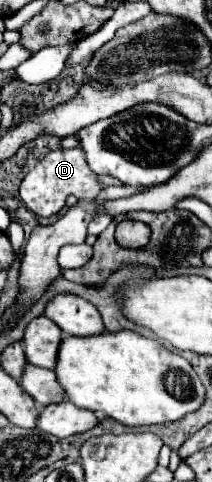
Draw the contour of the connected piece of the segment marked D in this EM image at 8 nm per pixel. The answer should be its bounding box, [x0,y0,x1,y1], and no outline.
[19,148,103,216]

